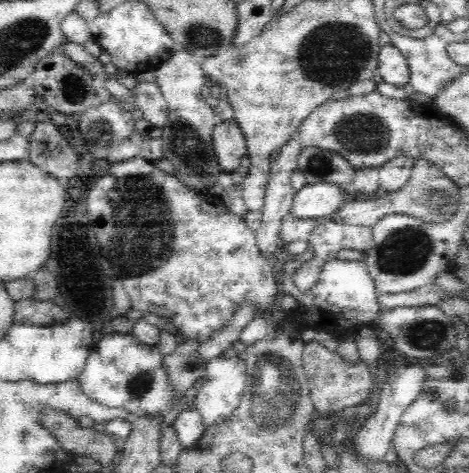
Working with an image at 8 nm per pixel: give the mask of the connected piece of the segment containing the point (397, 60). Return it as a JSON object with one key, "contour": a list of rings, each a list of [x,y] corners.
{"contour":[[[386,44],[381,47],[378,57],[378,73],[383,81],[399,88],[408,88],[409,84],[409,65],[406,58],[400,53],[400,50]]]}

